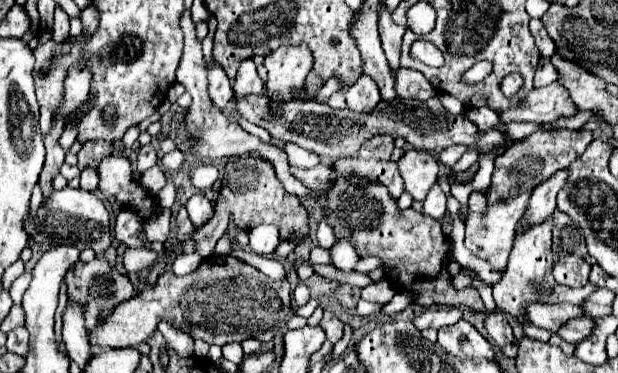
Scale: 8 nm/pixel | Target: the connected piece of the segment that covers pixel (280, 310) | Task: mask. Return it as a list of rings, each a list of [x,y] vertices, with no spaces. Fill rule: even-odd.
[[[231,255],[209,257],[189,275],[177,277],[171,271],[159,275],[155,285],[147,285],[133,299],[117,305],[113,313],[91,333],[91,345],[99,347],[135,347],[147,343],[161,321],[189,333],[193,339],[203,339],[209,345],[225,345],[231,341],[259,339],[273,341],[277,331],[285,329],[291,317],[289,281],[273,281],[259,269],[237,261]]]

